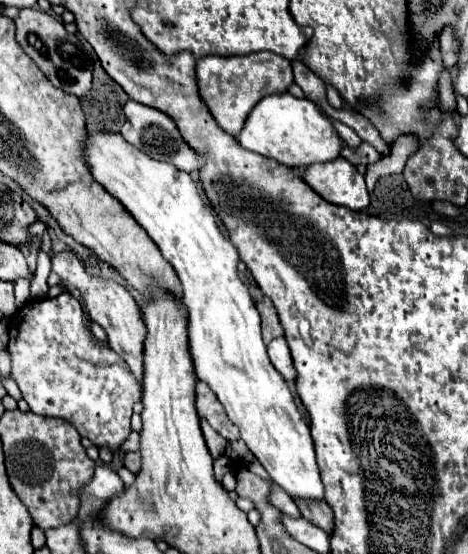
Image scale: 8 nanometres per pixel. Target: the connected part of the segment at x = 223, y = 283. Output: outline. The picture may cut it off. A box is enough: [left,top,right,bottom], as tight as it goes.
[83,133,323,499]

